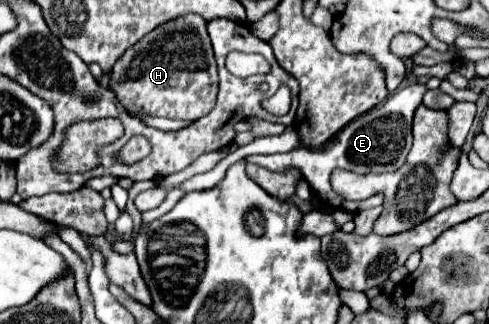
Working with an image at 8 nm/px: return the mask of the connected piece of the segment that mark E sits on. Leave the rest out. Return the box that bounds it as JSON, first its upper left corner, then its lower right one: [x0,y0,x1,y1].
[245,85,425,213]

